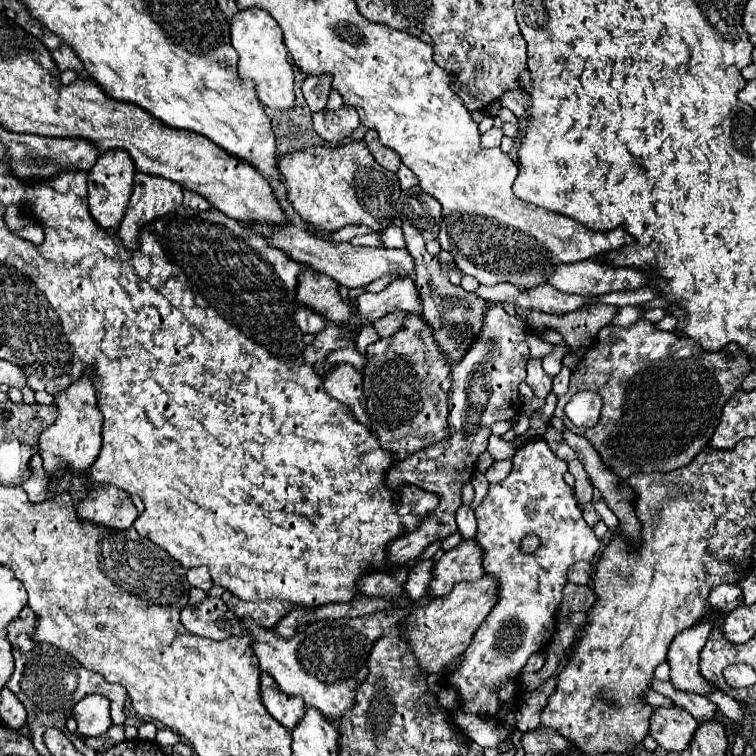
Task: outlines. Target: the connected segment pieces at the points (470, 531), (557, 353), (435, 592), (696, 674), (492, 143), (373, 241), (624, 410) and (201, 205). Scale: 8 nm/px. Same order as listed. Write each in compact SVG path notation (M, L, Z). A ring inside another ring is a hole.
M460 506L458 508L456 522L458 522L458 532L460 532L462 540L474 540L476 518L474 518L474 510L470 506Z
M560 342L560 344L556 344L554 350L544 358L544 372L546 372L548 376L556 376L556 374L560 372L560 368L562 368L562 358L564 358L564 354L566 354L566 348L568 348L568 344L566 344L566 342Z
M462 542L432 566L432 582L428 586L428 594L434 598L446 596L456 582L476 582L482 576L482 548L476 542Z
M714 612L704 616L694 626L678 632L668 648L666 662L670 664L670 680L678 690L684 692L696 692L696 694L708 694L714 690L714 686L702 678L700 666L698 666L698 654L704 648L708 634L714 626Z
M490 128L486 134L482 134L480 136L480 146L482 148L496 148L496 146L500 146L500 140L502 140L502 130L500 128Z
M372 232L372 234L366 234L366 236L354 236L354 238L350 240L350 244L352 244L352 246L374 246L374 248L384 247L380 236L374 234L374 232Z
M638 320L628 328L608 324L598 332L594 344L588 348L580 364L572 370L569 390L558 398L554 416L566 420L560 408L564 408L564 404L567 404L579 390L594 390L604 400L600 424L586 430L576 428L574 432L586 436L592 442L592 446L602 456L604 466L622 480L628 480L632 474L638 472L670 472L688 466L694 460L694 456L708 446L720 422L724 404L740 388L748 372L750 360L746 354L742 354L742 350L740 354L732 354L730 350L704 352L694 340L678 336L676 332L662 332L646 320Z
M184 190L184 206L192 208L192 210L210 210L210 204L206 198L202 198L200 194L196 192L190 192L190 190Z

